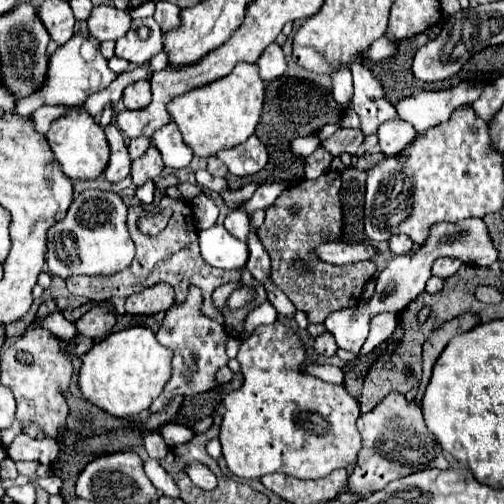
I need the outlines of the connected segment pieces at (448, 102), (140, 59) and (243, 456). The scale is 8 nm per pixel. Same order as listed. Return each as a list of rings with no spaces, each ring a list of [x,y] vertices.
[[[460,83],[446,91],[420,91],[416,95],[402,97],[394,107],[402,121],[408,121],[418,133],[424,133],[426,129],[448,121],[456,107],[476,101],[480,93],[482,87]]]
[[[154,17],[134,19],[130,31],[116,41],[116,55],[134,65],[148,65],[158,51],[162,51],[162,29]]]
[[[276,321],[272,325],[256,327],[252,337],[242,341],[236,359],[240,363],[244,383],[238,391],[224,397],[224,419],[220,425],[224,461],[234,475],[260,479],[262,475],[282,471],[298,479],[322,479],[334,469],[348,467],[356,461],[360,451],[360,433],[356,429],[356,419],[360,417],[358,401],[350,397],[342,385],[332,385],[302,373],[306,347],[288,325]]]

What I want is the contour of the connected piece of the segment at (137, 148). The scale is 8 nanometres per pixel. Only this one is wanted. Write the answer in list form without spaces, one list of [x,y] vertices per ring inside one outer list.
[[[136,137],[136,139],[130,139],[130,145],[128,145],[128,151],[130,151],[130,157],[136,159],[140,155],[146,153],[146,149],[152,145],[152,141],[148,137]]]

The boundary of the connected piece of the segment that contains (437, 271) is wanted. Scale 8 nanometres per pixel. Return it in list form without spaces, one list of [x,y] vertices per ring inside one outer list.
[[[448,257],[446,259],[438,259],[432,265],[432,275],[448,279],[448,277],[452,277],[460,269],[460,265],[462,265],[462,261],[458,261],[458,259],[448,259]]]

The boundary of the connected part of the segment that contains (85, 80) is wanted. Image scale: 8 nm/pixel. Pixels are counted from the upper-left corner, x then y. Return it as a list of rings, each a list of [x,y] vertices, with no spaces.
[[[72,35],[72,39],[58,47],[48,57],[48,71],[44,77],[42,87],[32,91],[28,97],[18,101],[16,113],[18,115],[32,115],[42,105],[82,105],[88,95],[98,93],[106,89],[116,75],[108,69],[108,61],[100,53],[100,41],[98,39],[86,39],[82,35]]]

